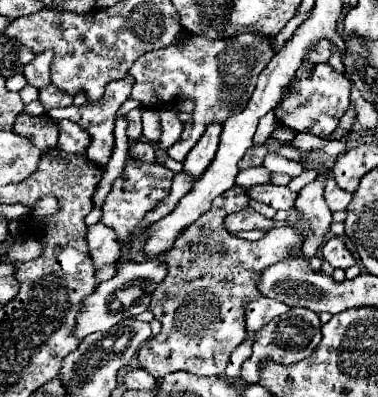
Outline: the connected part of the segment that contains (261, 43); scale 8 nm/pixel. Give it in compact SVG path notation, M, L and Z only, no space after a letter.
M244 32L228 40L208 40L202 36L184 38L178 44L172 44L152 54L144 54L128 74L134 78L130 98L138 100L144 108L155 108L155 98L162 105L178 99L190 100L194 104L192 120L184 124L180 140L168 150L168 156L182 162L190 148L202 138L204 130L212 122L224 122L228 116L238 114L246 108L258 74L276 54L270 36L258 36Z

